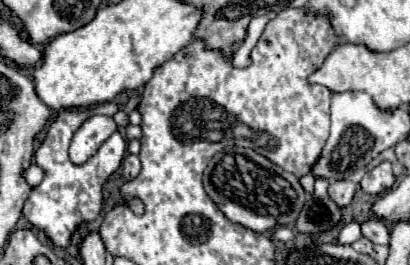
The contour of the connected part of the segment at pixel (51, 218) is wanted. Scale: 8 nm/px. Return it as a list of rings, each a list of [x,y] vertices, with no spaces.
[[[104,102],[94,104],[88,108],[68,108],[60,110],[50,122],[48,122],[48,134],[42,142],[42,146],[36,150],[34,160],[44,172],[44,180],[32,188],[26,204],[24,204],[24,216],[36,230],[46,232],[46,236],[62,248],[70,248],[70,236],[82,222],[92,222],[100,210],[102,210],[102,188],[110,174],[114,174],[124,156],[126,156],[126,140],[120,132],[114,132],[100,148],[98,152],[88,158],[84,164],[74,164],[68,156],[72,132],[90,116],[90,114],[116,114],[118,106],[116,102]]]

